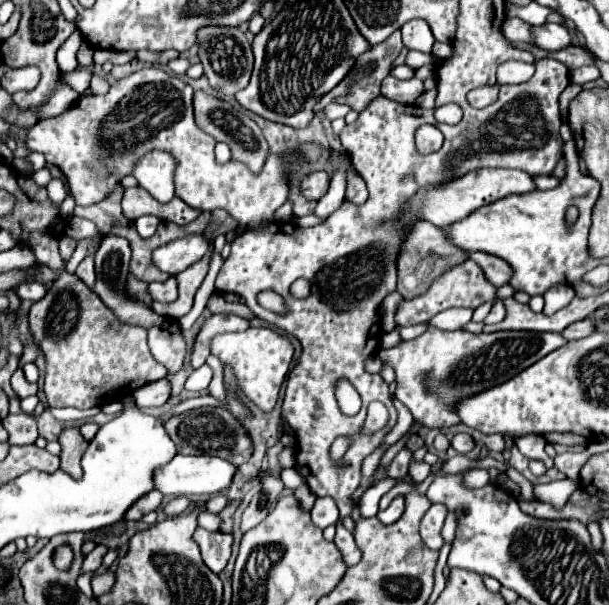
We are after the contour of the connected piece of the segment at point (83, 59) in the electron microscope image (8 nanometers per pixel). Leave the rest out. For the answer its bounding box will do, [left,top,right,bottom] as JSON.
[78,42,94,68]

